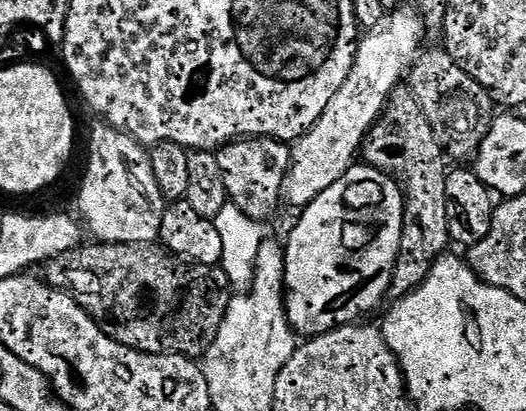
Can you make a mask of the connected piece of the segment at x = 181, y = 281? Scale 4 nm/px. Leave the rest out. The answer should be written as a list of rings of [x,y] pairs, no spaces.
[[[90,241],[79,245],[74,250],[60,253],[44,264],[45,282],[58,291],[71,295],[90,318],[97,321],[100,329],[112,341],[128,345],[137,351],[152,354],[180,354],[189,357],[201,356],[210,340],[222,323],[223,280],[213,266],[187,261],[176,254],[171,254],[166,247],[153,243],[118,244]]]

